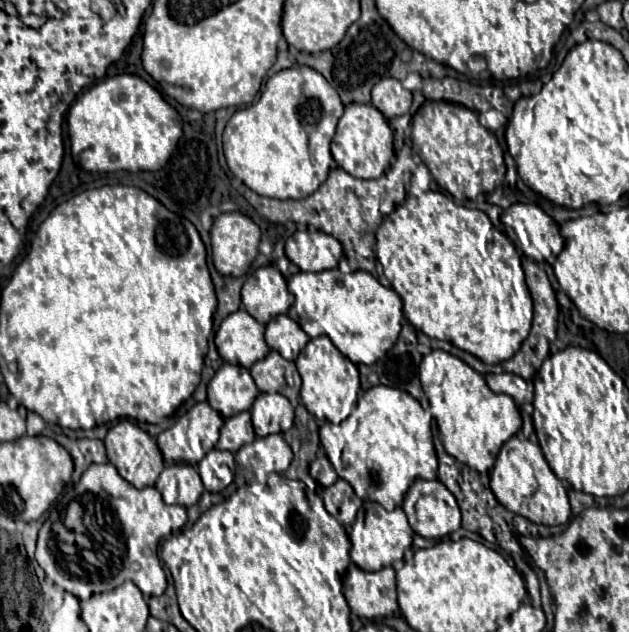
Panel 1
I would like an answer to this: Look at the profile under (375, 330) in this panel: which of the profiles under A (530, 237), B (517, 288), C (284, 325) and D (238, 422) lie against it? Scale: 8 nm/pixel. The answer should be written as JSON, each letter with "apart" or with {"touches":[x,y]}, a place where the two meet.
{"A":"apart","B":{"touches":[399,297]},"C":{"touches":[298,324]},"D":"apart"}

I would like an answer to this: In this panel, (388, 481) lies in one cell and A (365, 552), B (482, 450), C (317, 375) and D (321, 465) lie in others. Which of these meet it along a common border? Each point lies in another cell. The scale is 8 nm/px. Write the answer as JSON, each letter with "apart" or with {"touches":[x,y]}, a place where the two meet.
{"A":{"touches":[382,505]},"B":{"touches":[428,414]},"C":{"touches":[347,416]},"D":{"touches":[330,462]}}

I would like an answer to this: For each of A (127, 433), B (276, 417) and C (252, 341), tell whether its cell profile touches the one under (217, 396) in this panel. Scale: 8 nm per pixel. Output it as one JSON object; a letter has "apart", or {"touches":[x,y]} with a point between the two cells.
{"A":"apart","B":{"touches":[253,401]},"C":{"touches":[235,365]}}

